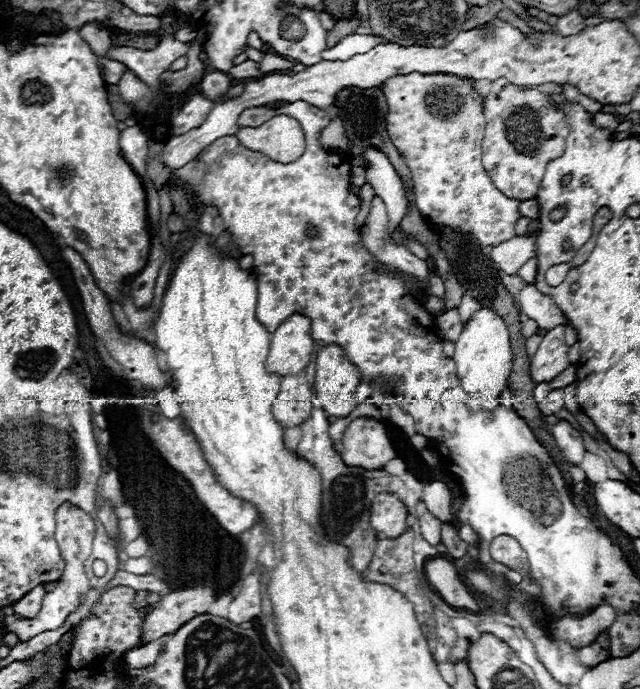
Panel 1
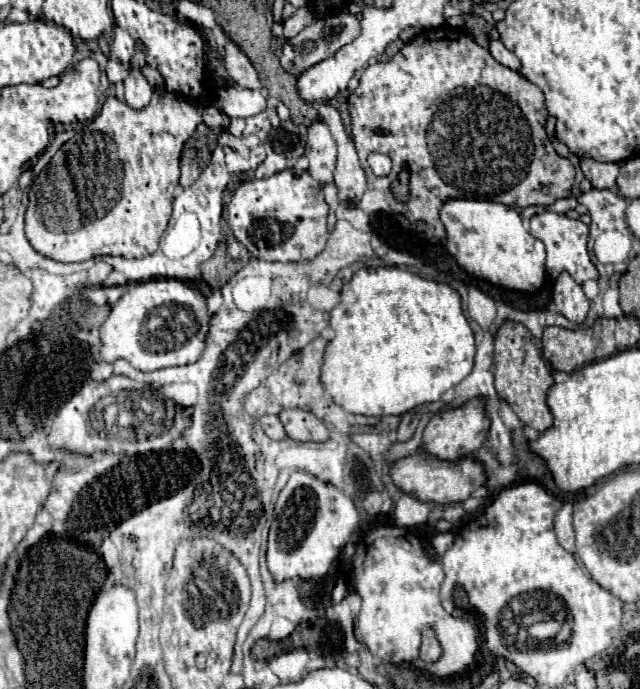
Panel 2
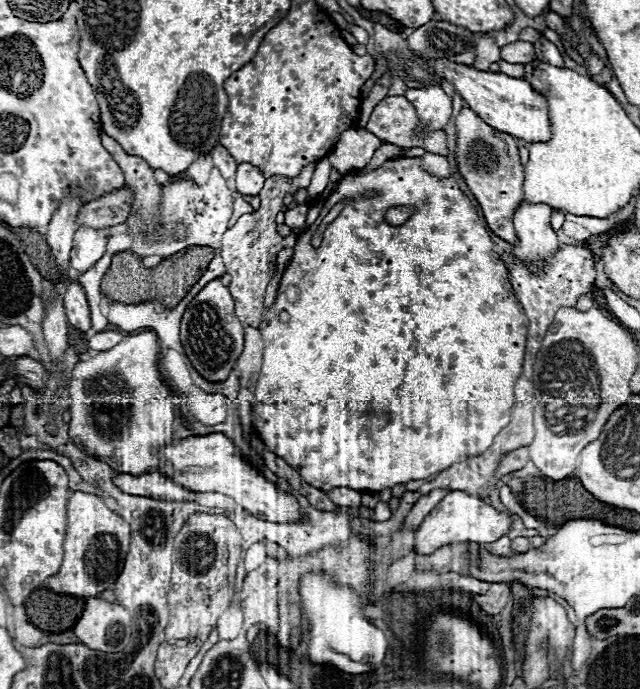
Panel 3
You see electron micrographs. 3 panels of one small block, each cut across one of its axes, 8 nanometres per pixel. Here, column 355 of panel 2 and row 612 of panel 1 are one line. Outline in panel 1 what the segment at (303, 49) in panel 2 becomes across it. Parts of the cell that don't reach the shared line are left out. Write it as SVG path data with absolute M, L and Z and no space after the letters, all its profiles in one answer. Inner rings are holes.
M38 586L34 590L30 590L26 596L22 596L22 600L18 600L18 604L14 604L14 612L22 618L34 618L38 616L40 608L42 608L42 600L46 596L44 586Z

